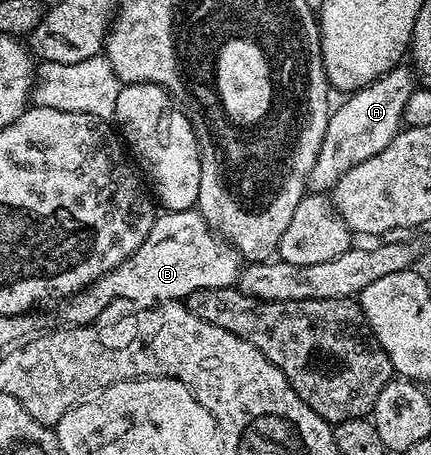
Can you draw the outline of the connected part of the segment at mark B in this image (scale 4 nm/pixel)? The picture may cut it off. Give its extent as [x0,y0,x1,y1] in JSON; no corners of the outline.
[60,211,242,327]

